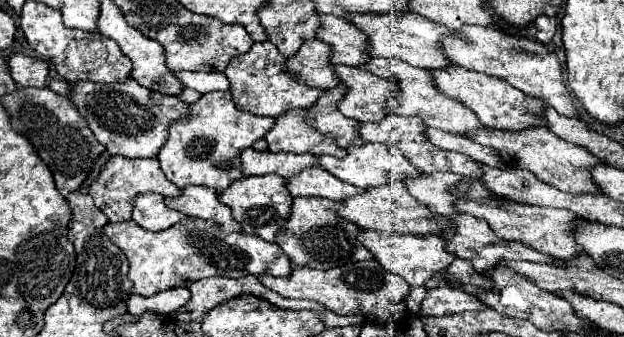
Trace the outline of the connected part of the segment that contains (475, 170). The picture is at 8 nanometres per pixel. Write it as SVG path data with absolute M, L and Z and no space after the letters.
M388 114L386 118L382 118L380 122L362 122L358 126L360 138L364 142L380 142L384 146L398 146L398 150L402 150L402 154L406 154L406 158L410 158L410 162L414 162L414 166L418 166L418 170L432 174L432 172L454 172L460 176L468 176L468 178L480 178L482 170L480 164L474 162L470 156L458 154L458 152L446 152L440 150L436 146L432 146L426 138L424 138L424 130L426 124L420 118L404 118L398 114Z

